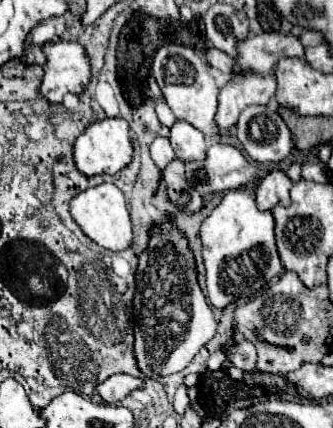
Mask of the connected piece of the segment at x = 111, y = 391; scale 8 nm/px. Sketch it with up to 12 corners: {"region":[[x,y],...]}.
{"region":[[113,374],[95,390],[117,404],[145,382],[131,374]]}

